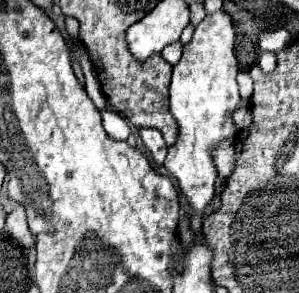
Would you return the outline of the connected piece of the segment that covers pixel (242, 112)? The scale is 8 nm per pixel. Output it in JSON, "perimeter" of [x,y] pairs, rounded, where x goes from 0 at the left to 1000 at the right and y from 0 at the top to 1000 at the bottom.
{"perimeter":[[[839,352],[799,358],[776,389],[776,406],[796,444],[823,440],[843,413]]]}

